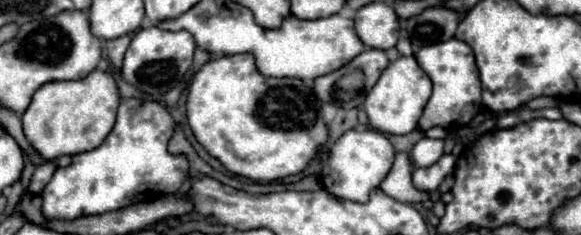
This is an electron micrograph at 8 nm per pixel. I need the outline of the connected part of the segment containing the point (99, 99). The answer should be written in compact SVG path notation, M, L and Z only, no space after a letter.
M94 70L82 80L48 82L36 90L28 110L22 116L24 134L34 150L46 160L54 160L64 154L74 156L88 152L100 146L100 142L104 142L110 134L116 122L118 104L118 84L108 72L102 70Z

